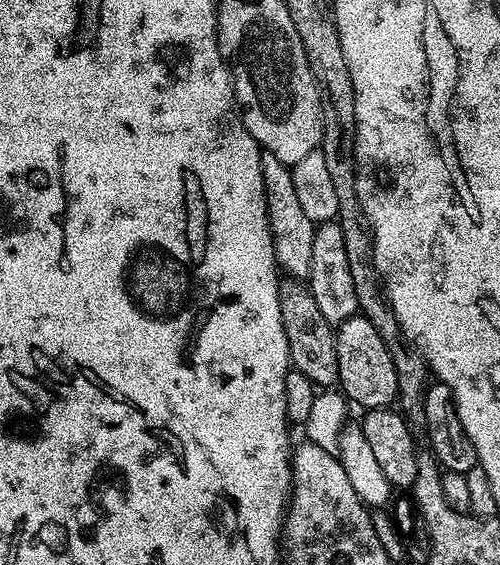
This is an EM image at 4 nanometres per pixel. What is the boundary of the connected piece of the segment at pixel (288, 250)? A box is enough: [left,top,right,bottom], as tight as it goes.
[262,152,316,278]

